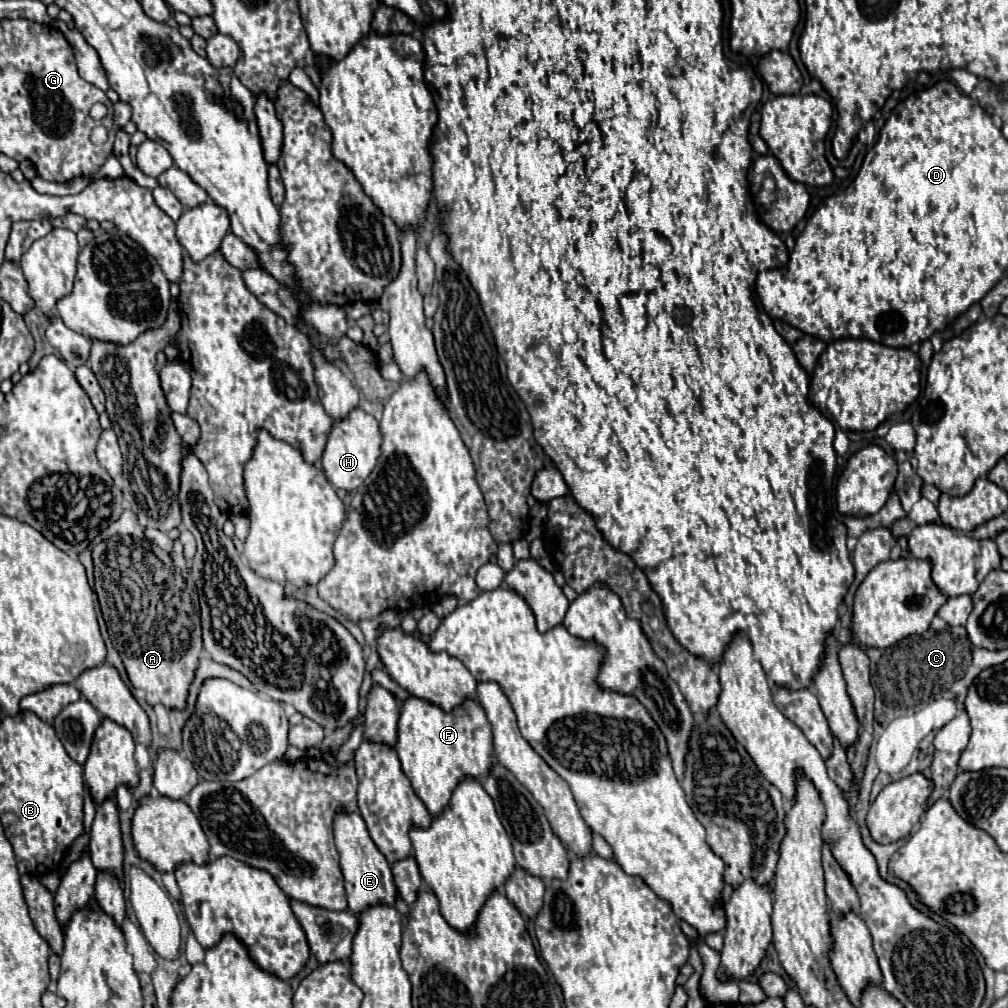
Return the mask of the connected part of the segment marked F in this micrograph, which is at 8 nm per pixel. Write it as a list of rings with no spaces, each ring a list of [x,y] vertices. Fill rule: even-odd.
[[[410,697],[400,707],[398,743],[396,753],[402,761],[402,771],[412,783],[414,793],[426,805],[432,817],[440,817],[450,803],[452,791],[464,779],[484,779],[494,767],[494,743],[490,723],[480,709],[466,711],[464,707],[480,707],[474,701],[466,701],[462,707],[444,713],[440,707]]]

